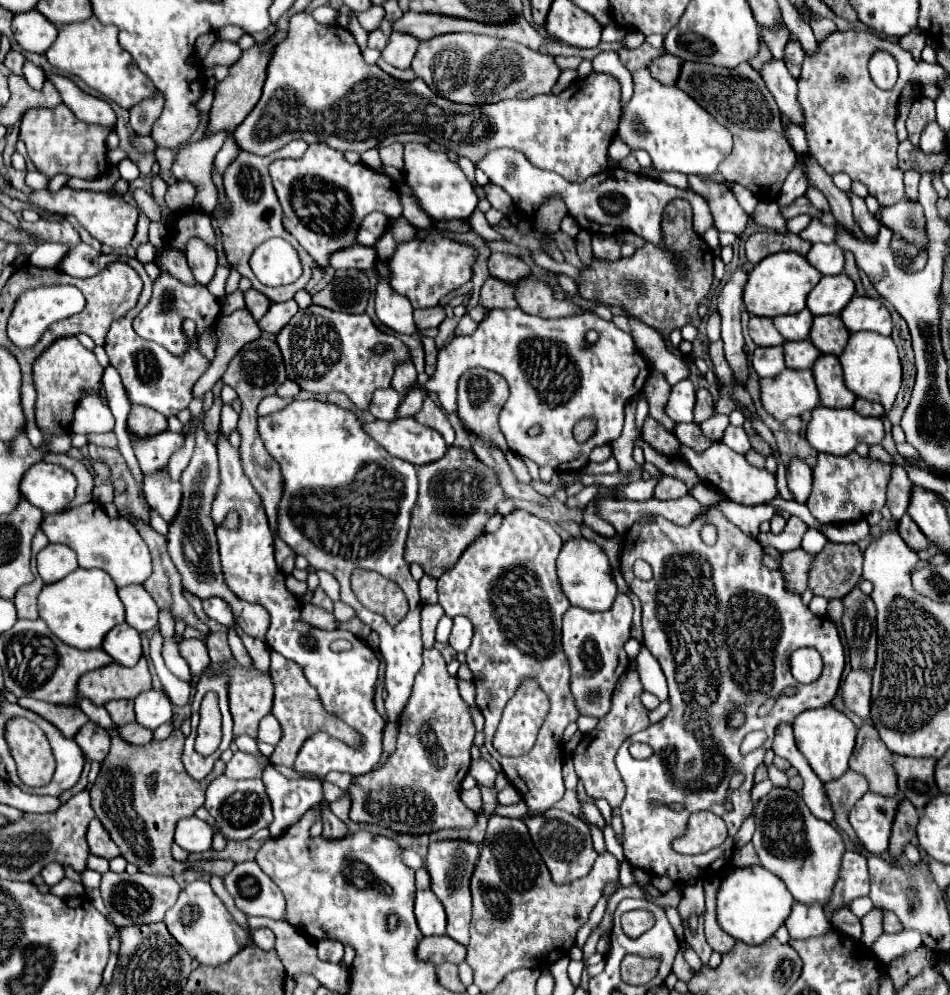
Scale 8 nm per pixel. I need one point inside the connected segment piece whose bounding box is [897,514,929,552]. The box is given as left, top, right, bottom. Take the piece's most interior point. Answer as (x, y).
(908, 530)

